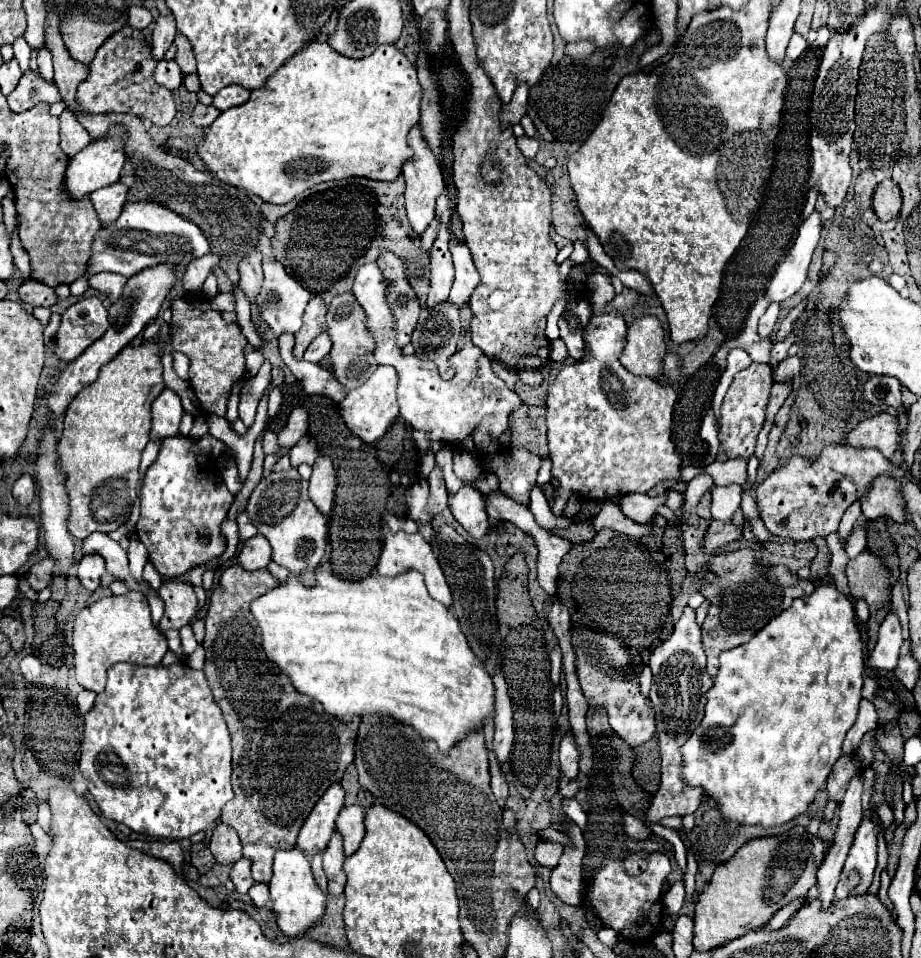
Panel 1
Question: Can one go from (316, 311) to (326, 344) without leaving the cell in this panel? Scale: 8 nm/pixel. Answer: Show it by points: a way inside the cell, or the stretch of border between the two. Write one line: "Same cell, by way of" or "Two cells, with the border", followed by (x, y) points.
Two cells, with the border (303, 360), (304, 353), (306, 352), (306, 349), (310, 346), (310, 343), (312, 343), (312, 341), (323, 330), (326, 329)

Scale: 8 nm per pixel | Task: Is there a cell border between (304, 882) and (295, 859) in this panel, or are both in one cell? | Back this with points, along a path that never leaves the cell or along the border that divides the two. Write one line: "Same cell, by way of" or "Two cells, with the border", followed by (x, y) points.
Same cell, by way of (299, 873)

